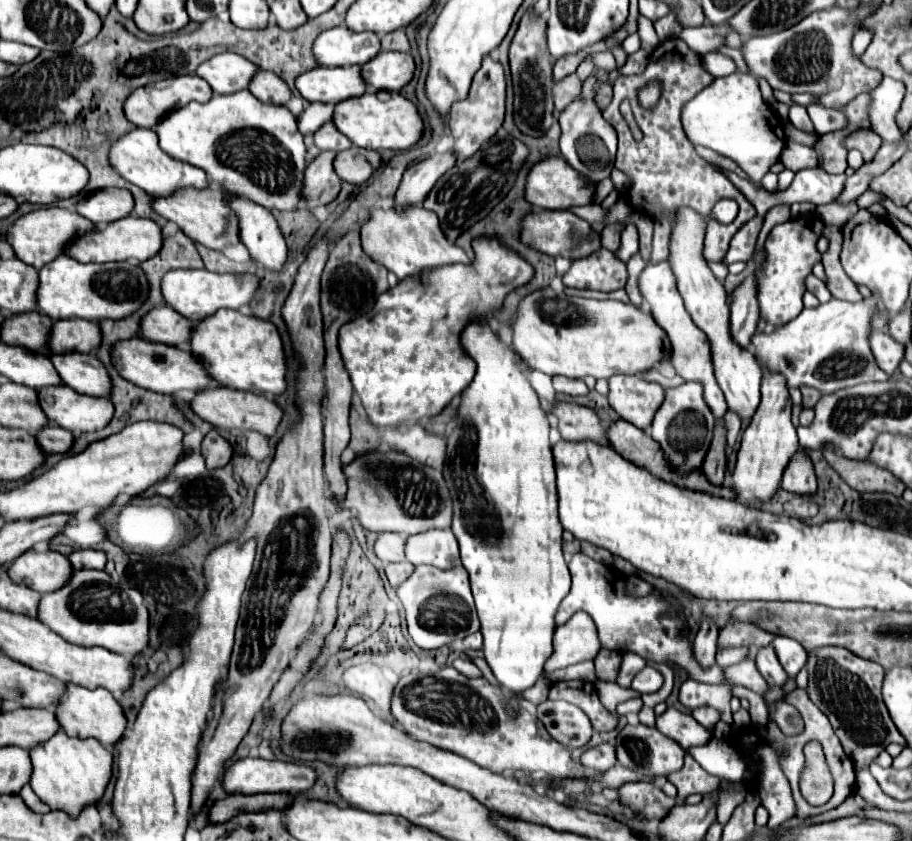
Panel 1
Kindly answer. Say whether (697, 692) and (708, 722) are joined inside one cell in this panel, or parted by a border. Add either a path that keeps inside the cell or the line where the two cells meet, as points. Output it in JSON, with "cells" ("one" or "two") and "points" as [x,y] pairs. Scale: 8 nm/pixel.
{"cells":"two","points":[[692,714],[695,711],[697,711],[698,708],[710,707],[713,708],[715,711],[719,712],[720,720]]}

